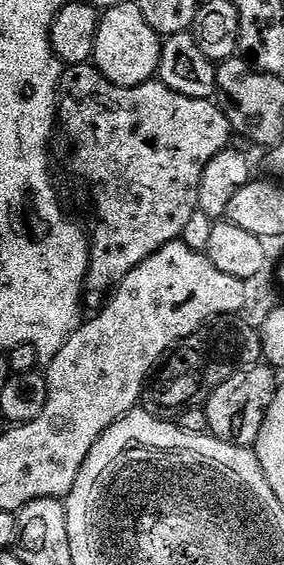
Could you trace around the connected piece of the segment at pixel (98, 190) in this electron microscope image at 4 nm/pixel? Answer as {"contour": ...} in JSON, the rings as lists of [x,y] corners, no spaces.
{"contour":[[[86,64],[84,66],[68,67],[61,75],[61,87],[57,89],[57,120],[59,123],[59,134],[69,141],[69,146],[73,149],[73,154],[65,158],[65,166],[81,182],[89,185],[89,190],[93,193],[93,214],[97,217],[97,223],[91,226],[91,237],[89,240],[89,267],[85,277],[85,292],[83,295],[83,306],[86,311],[96,312],[105,307],[107,299],[112,295],[115,287],[125,279],[131,271],[139,268],[147,256],[155,256],[159,248],[167,244],[178,241],[187,228],[187,220],[197,211],[199,204],[199,180],[203,180],[203,168],[219,156],[219,152],[230,149],[229,138],[234,137],[233,126],[227,120],[224,110],[216,101],[208,98],[192,98],[183,96],[171,88],[167,88],[160,80],[150,80],[138,86],[116,86],[111,80],[107,80],[97,70],[96,66]]]}

